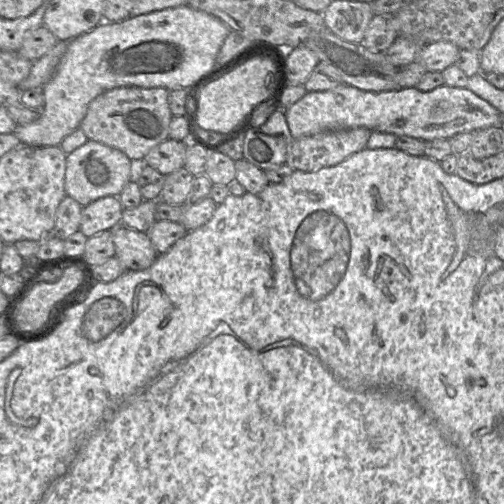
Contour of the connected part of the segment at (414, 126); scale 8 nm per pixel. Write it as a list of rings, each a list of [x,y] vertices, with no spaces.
[[[342,84],[327,91],[307,92],[284,111],[294,139],[325,131],[364,127],[371,131],[431,141],[449,139],[464,132],[502,127],[502,115],[495,107],[467,88],[445,84],[429,92],[422,92],[416,87],[370,92]]]

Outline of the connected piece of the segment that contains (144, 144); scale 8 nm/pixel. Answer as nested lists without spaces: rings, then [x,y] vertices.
[[[119,87],[97,96],[88,106],[80,129],[93,140],[124,152],[136,164],[144,164],[149,151],[169,138],[173,118],[165,88]]]

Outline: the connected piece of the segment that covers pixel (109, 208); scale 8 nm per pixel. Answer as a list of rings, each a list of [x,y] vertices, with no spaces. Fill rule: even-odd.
[[[118,196],[99,198],[83,206],[80,230],[89,238],[115,228],[122,222],[123,209]]]

